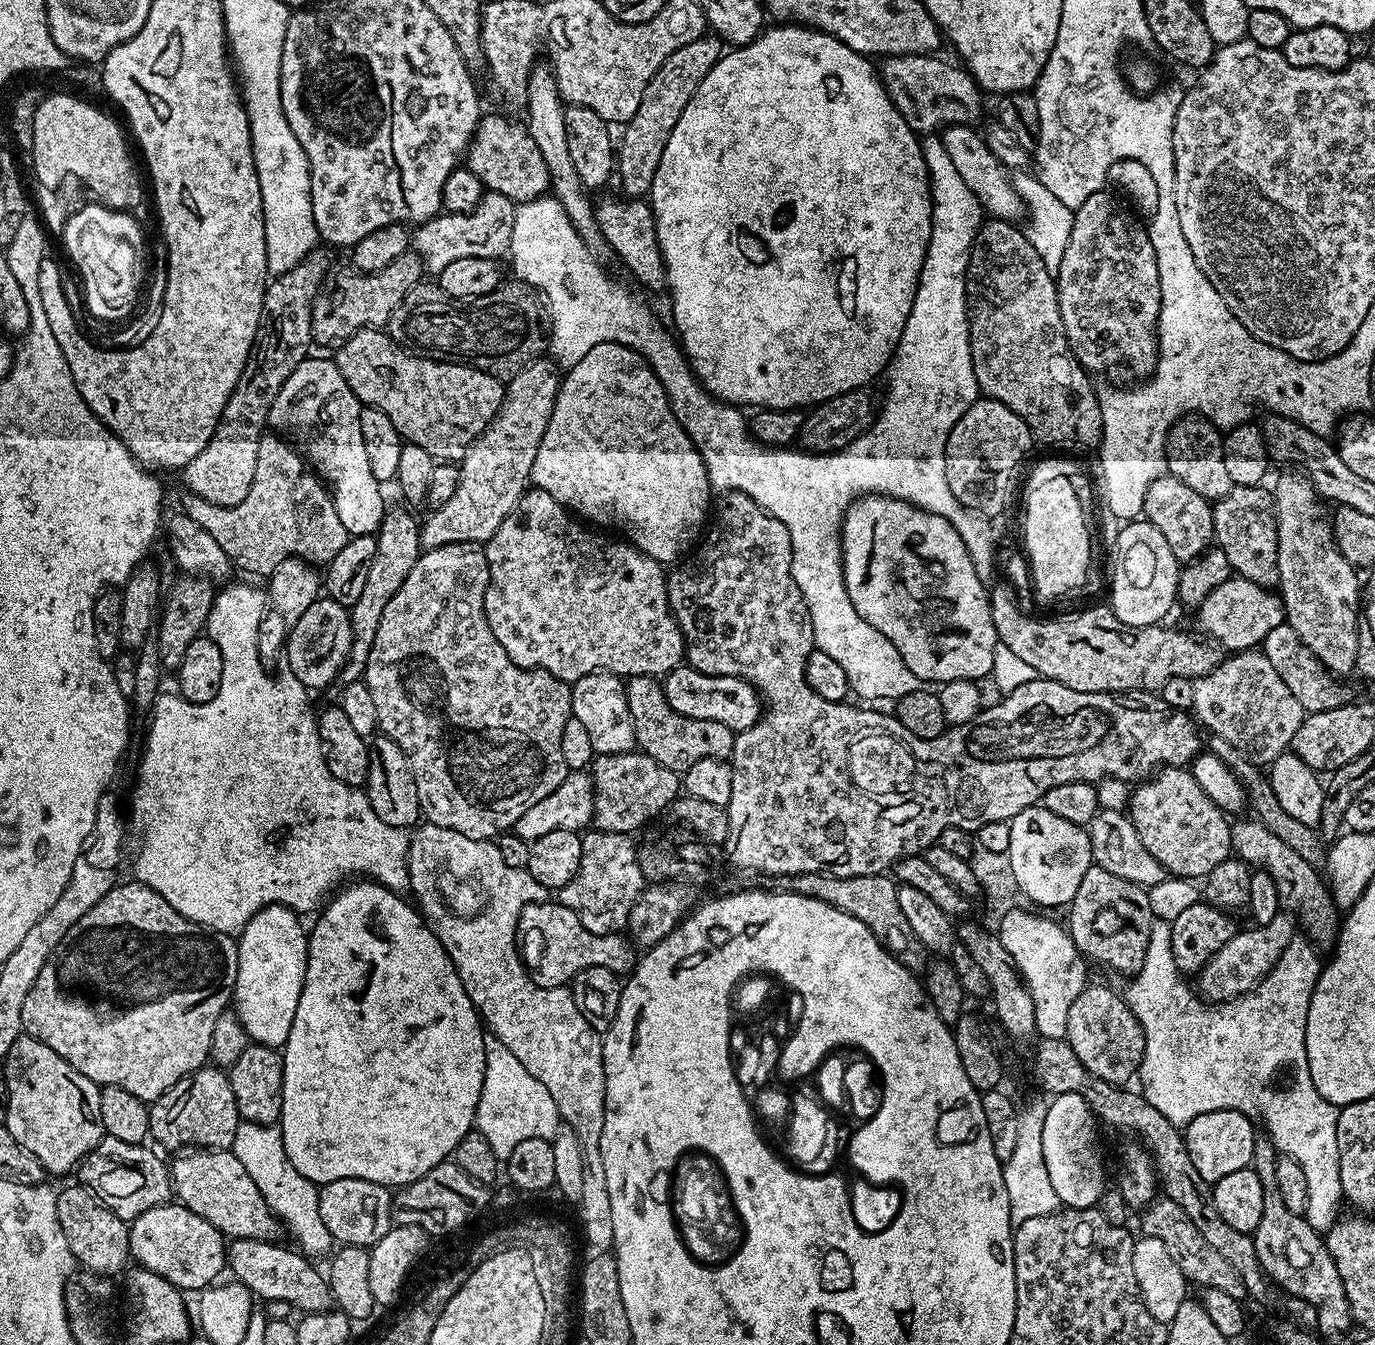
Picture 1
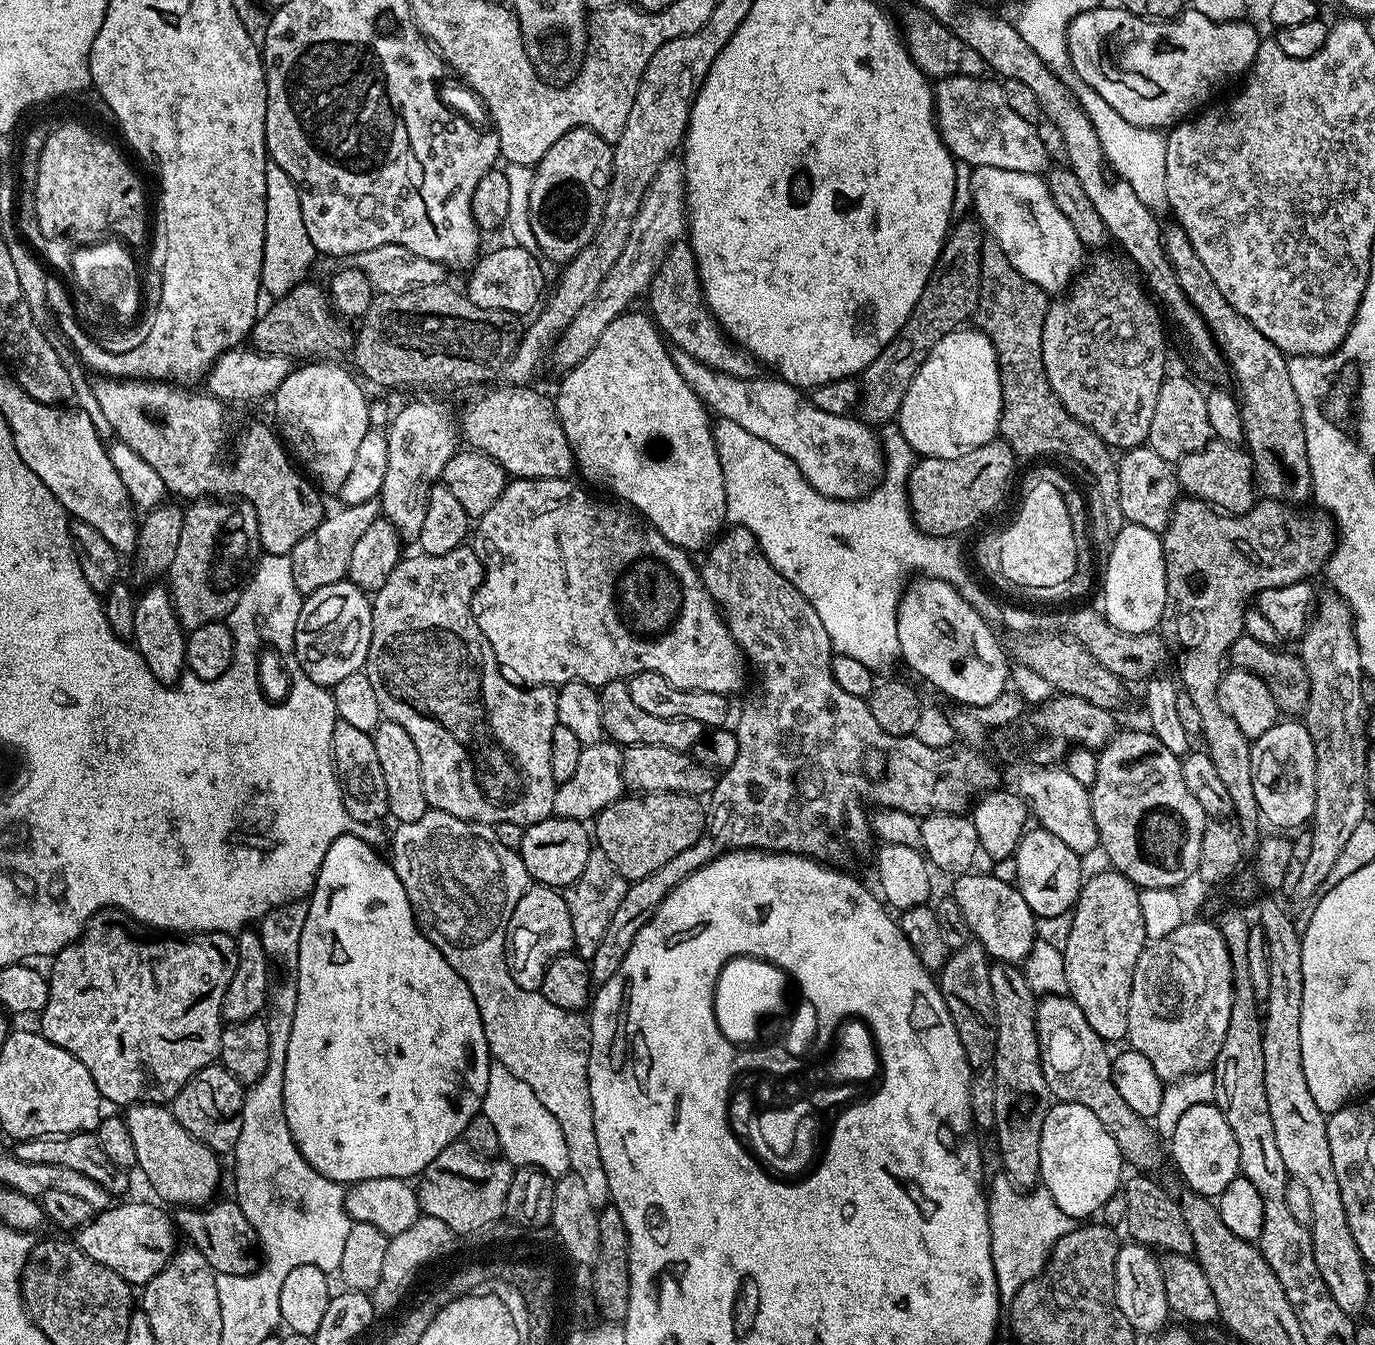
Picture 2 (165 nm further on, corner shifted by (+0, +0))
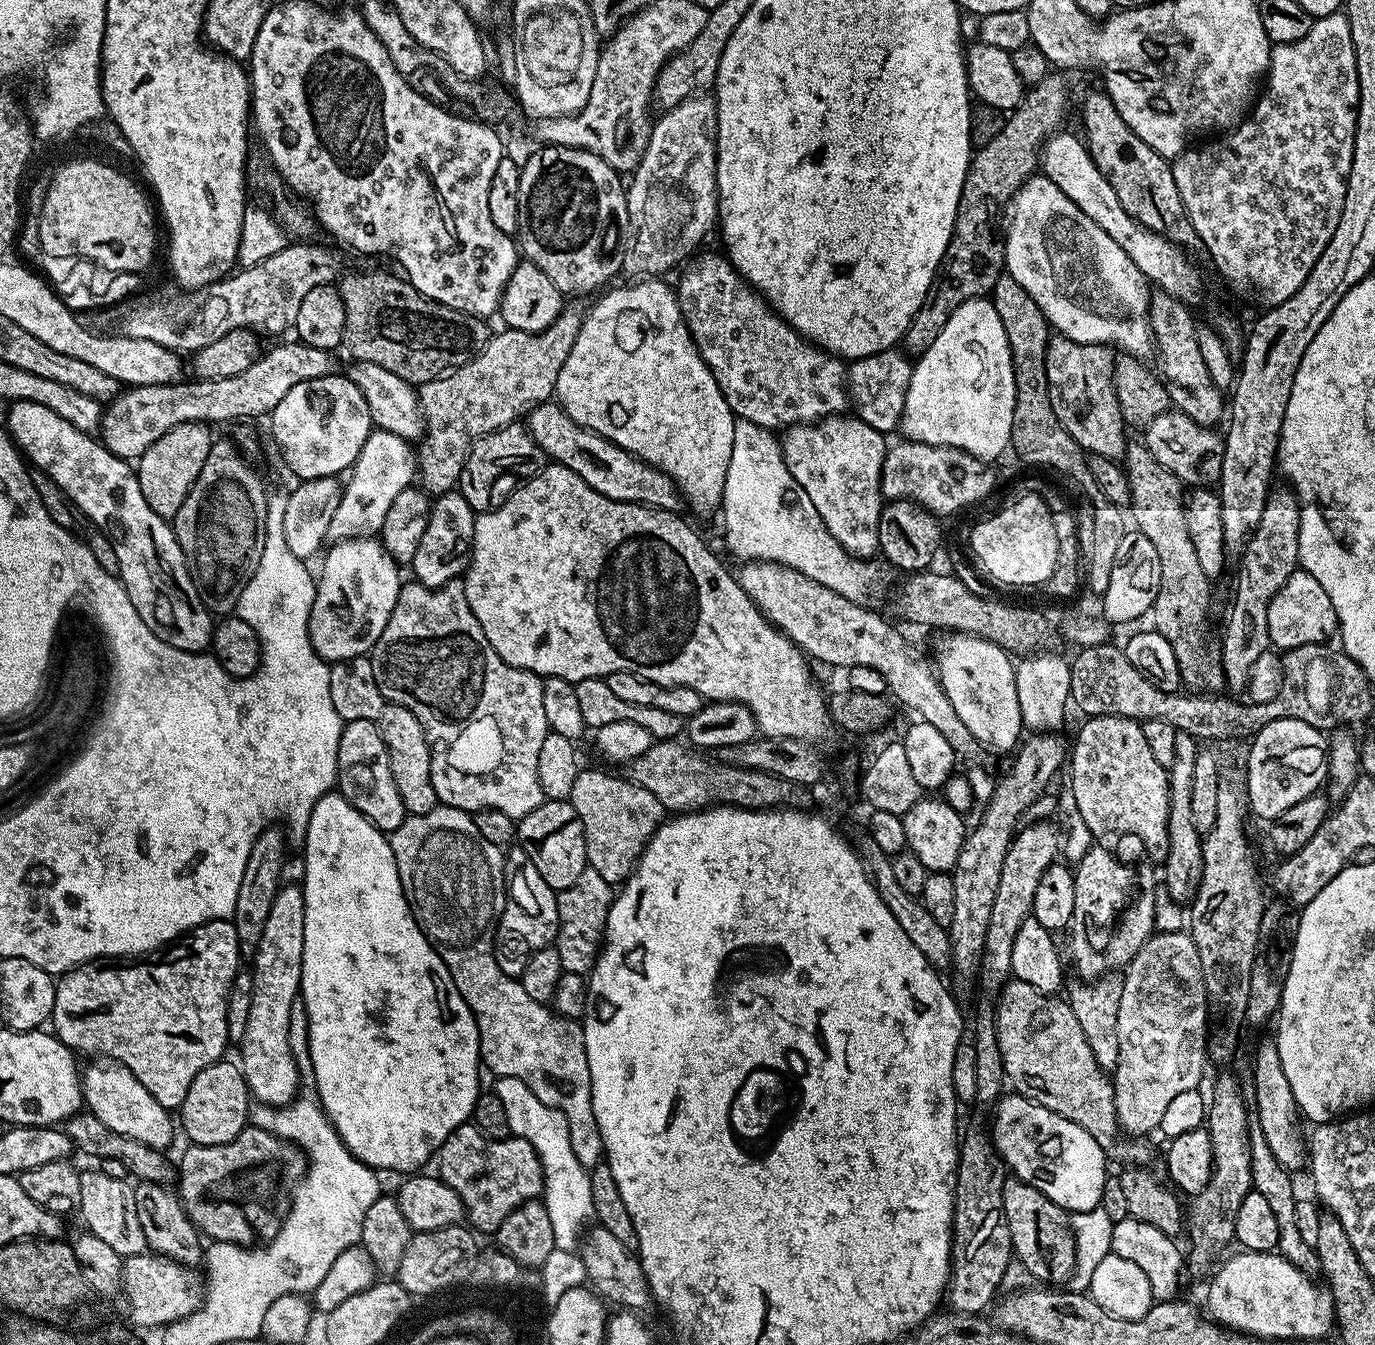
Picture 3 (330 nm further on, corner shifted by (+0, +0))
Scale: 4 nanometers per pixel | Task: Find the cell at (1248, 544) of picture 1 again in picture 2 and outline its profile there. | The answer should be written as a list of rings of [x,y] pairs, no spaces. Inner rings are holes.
[[[1214,438],[1202,450],[1177,461],[1176,469],[1181,489],[1195,499],[1206,501],[1217,511],[1243,516],[1255,508],[1256,487],[1252,474],[1252,457],[1235,444]]]

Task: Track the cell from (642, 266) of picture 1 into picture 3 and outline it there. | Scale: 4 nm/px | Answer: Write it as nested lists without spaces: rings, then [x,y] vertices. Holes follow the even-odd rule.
[[[697,251],[683,265],[684,273],[680,281],[675,281],[674,291],[692,340],[698,346],[698,354],[702,354],[702,362],[706,362],[710,374],[714,374],[714,382],[718,382],[718,390],[722,390],[730,410],[737,418],[769,430],[814,424],[828,416],[843,413],[843,408],[847,409],[850,404],[845,361],[795,332],[777,312],[768,307],[760,293],[736,273],[727,255],[719,251],[704,251]]]

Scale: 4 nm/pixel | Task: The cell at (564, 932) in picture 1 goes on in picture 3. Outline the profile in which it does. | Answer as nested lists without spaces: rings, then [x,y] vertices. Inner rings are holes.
[[[519,846],[507,853],[506,864],[510,869],[508,900],[504,904],[504,912],[496,926],[496,961],[508,976],[518,978],[524,969],[525,958],[537,952],[539,948],[547,948],[555,941],[558,930],[558,906],[556,892],[544,881],[542,874],[530,862],[530,858]]]

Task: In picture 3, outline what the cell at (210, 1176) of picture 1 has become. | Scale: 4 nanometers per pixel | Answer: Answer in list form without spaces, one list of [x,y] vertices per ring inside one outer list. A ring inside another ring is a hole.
[[[96,1062],[82,1072],[82,1087],[84,1090],[84,1102],[87,1111],[94,1114],[94,1118],[99,1118],[102,1126],[110,1126],[110,1130],[118,1130],[118,1134],[126,1134],[126,1138],[138,1138],[151,1148],[167,1149],[167,1144],[172,1140],[172,1124],[174,1128],[174,1116],[169,1109],[158,1103],[126,1070],[124,1065],[115,1062]]]

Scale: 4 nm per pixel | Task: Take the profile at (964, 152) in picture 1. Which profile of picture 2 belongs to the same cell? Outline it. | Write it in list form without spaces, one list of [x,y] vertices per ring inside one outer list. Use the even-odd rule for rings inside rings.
[[[998,166],[972,168],[970,183],[972,186],[971,207],[974,209],[975,219],[980,221],[985,233],[991,239],[996,240],[998,246],[1002,246],[1002,250],[1006,250],[1014,270],[1018,270],[1018,274],[1030,278],[1030,282],[1034,282],[1034,286],[1038,286],[1043,292],[1067,293],[1074,277],[1085,267],[1086,249],[1078,238],[1078,234],[1074,234],[1074,226],[1070,226],[1066,214],[1062,214],[1062,210],[1058,210],[1047,183],[1035,172],[998,170]]]

